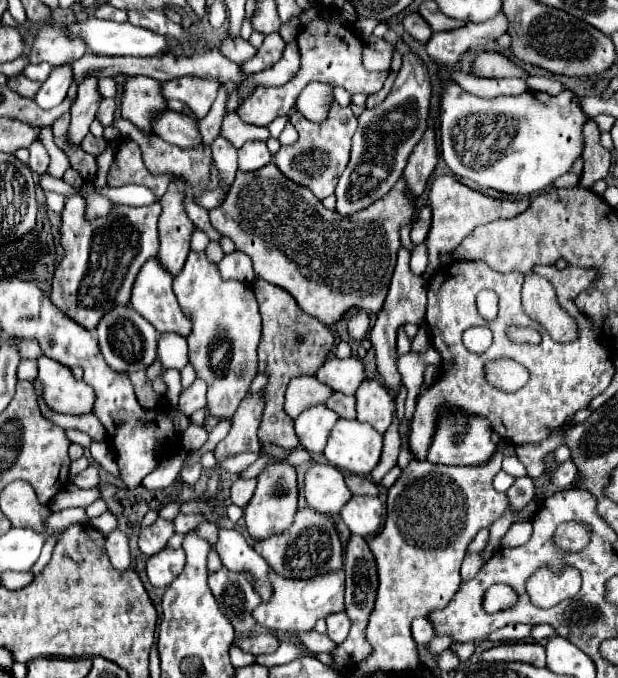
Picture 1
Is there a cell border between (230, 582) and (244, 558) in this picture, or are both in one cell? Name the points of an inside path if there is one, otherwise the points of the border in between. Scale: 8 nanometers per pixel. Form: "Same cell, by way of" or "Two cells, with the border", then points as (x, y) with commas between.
Two cells, with the border (223, 567), (227, 567), (230, 571), (246, 575), (246, 577), (250, 579), (254, 591), (258, 593), (259, 598), (261, 599), (261, 604)

